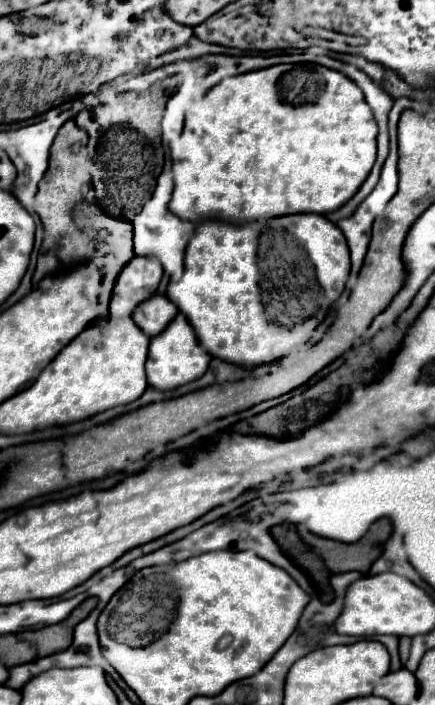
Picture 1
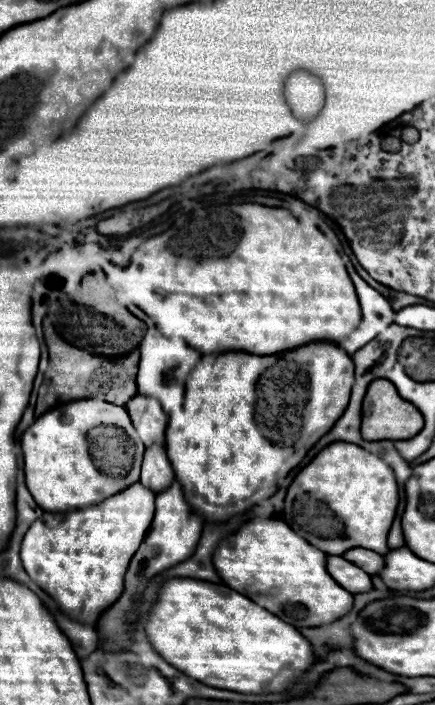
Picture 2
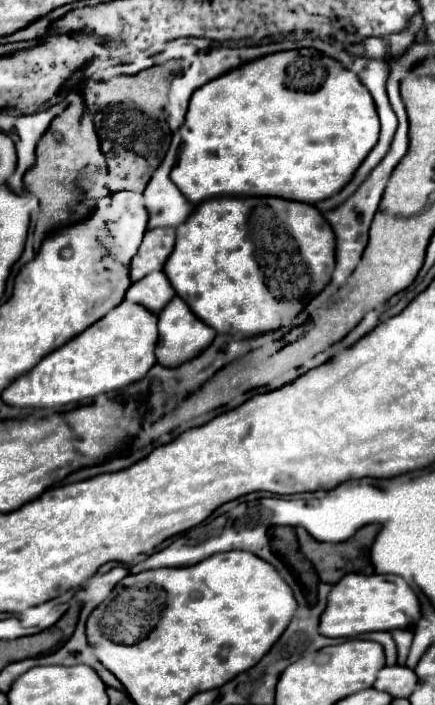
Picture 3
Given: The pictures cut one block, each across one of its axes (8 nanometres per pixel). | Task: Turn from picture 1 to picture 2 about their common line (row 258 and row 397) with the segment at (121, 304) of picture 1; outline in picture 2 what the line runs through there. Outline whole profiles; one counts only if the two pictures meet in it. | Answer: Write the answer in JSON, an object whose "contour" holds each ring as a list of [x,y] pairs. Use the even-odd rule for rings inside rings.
{"contour":[[[136,394],[132,400],[126,402],[124,408],[130,414],[130,420],[134,422],[146,446],[164,444],[164,430],[166,430],[168,414],[160,410],[160,402],[156,398]]]}

